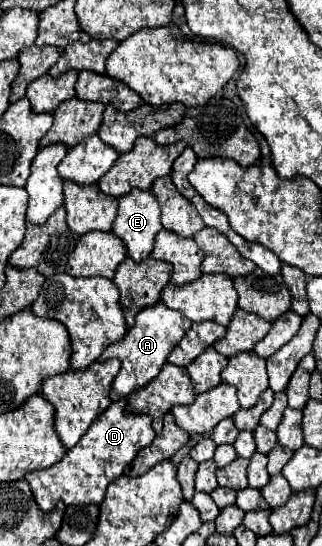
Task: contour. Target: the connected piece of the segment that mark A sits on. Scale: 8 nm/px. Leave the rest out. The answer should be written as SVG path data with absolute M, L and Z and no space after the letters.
M161 301L155 307L145 307L143 311L139 311L135 327L131 327L127 331L127 335L109 345L103 355L99 357L99 361L107 361L111 357L117 357L121 361L121 369L113 381L113 389L111 389L111 399L119 401L129 397L133 391L145 387L149 381L153 381L161 367L167 363L169 353L175 349L175 345L185 337L185 333L191 329L191 321L179 313L179 311L171 311L167 305L163 305Z

